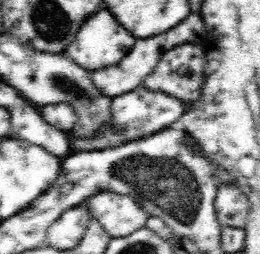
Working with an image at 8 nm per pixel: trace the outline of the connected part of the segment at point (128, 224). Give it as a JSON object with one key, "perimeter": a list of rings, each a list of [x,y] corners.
{"perimeter":[[[111,191],[89,197],[86,208],[112,238],[126,237],[147,225],[149,216],[134,196]]]}

